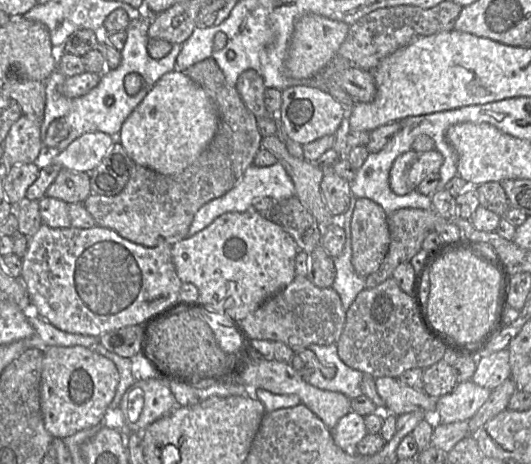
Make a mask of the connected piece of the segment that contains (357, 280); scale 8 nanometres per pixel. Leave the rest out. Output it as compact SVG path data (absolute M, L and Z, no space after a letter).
M346 238L342 254L337 258L333 258L336 277L332 285L332 288L338 293L341 299L345 311L351 306L356 296L366 289L366 278L359 276L355 272L351 257L351 238Z

